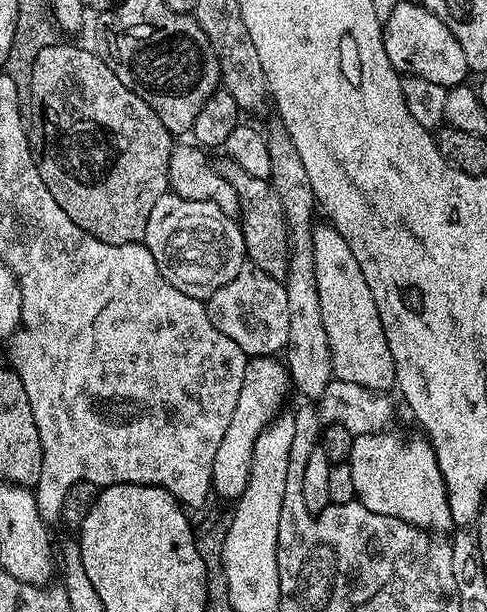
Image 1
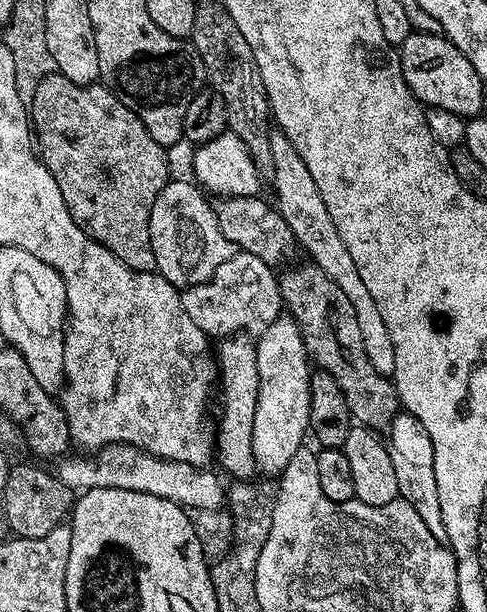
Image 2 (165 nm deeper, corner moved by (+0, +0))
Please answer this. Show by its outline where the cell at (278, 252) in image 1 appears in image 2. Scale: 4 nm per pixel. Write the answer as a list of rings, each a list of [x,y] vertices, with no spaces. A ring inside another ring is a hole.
[[[303,262],[297,268],[289,270],[285,276],[279,277],[280,298],[287,315],[296,321],[302,330],[304,345],[308,351],[311,363],[321,372],[328,372],[342,386],[342,394],[346,394],[346,406],[350,406],[350,414],[357,425],[373,430],[388,430],[402,405],[400,395],[396,393],[396,386],[389,377],[384,376],[370,363],[370,357],[366,355],[366,346],[362,343],[362,329],[358,327],[358,314],[354,314],[354,306],[346,294],[342,294],[342,286],[326,274],[316,264]]]

